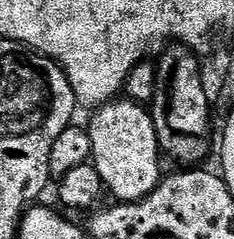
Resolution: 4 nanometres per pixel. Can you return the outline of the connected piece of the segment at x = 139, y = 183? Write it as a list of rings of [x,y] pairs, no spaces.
[[[113,100],[93,114],[92,123],[86,126],[92,145],[91,165],[102,176],[105,191],[113,194],[116,202],[141,202],[154,192],[162,177],[162,151],[149,107],[136,101]]]

